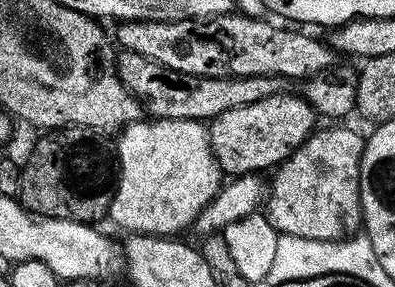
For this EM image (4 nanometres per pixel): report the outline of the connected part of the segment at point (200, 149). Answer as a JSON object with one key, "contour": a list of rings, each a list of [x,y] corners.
{"contour":[[[153,118],[146,120],[138,120],[129,123],[120,131],[119,137],[121,139],[117,142],[117,150],[115,146],[115,178],[116,182],[113,187],[113,199],[109,205],[109,212],[107,215],[108,221],[113,221],[119,229],[125,230],[129,234],[156,234],[158,236],[177,236],[180,235],[180,230],[185,230],[196,223],[197,217],[203,212],[210,200],[214,198],[223,185],[223,171],[220,164],[215,160],[215,156],[209,147],[209,131],[204,121],[196,122],[195,120],[171,120],[170,118]]]}

